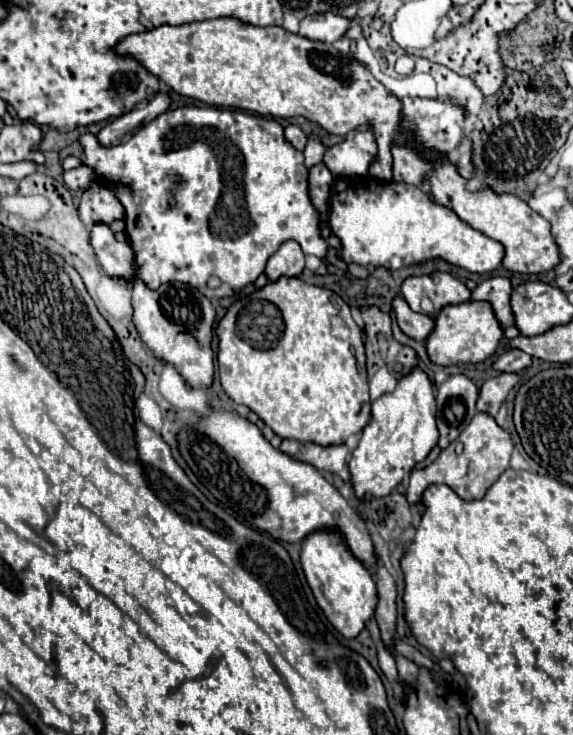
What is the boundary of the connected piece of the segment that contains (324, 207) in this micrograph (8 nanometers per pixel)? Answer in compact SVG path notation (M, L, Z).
M323 162L309 170L309 196L311 196L311 202L313 202L313 206L317 208L317 212L321 216L321 234L323 234L323 238L331 236L329 204L327 204L331 184L333 184L333 176L323 166Z

